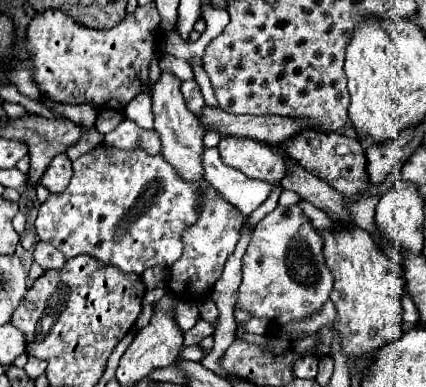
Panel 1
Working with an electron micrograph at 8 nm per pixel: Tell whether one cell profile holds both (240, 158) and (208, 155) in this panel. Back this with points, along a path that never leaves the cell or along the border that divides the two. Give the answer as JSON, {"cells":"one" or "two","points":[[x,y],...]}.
{"cells":"two","points":[[217,147],[221,160],[227,166],[240,170],[247,178],[277,184]]}

